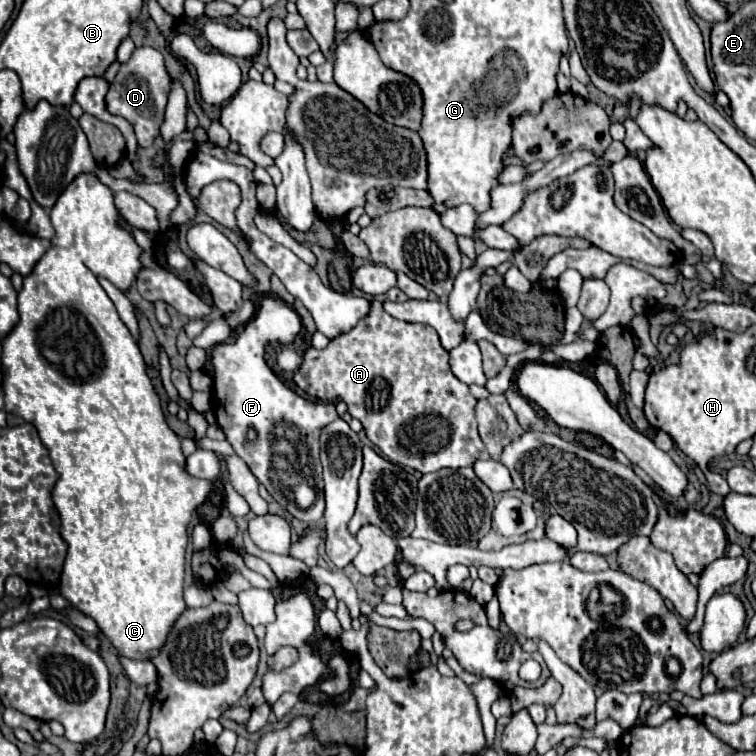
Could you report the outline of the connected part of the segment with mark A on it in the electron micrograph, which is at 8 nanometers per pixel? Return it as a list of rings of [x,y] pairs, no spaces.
[[[372,301],[370,313],[352,331],[334,337],[328,347],[310,347],[304,353],[300,369],[294,373],[294,383],[306,391],[306,395],[320,401],[332,403],[342,399],[348,405],[348,413],[364,425],[366,437],[396,465],[420,473],[434,473],[444,467],[472,467],[478,459],[490,459],[476,429],[476,399],[470,395],[468,385],[460,383],[450,371],[448,351],[440,345],[436,331],[428,325],[390,317],[380,301]]]

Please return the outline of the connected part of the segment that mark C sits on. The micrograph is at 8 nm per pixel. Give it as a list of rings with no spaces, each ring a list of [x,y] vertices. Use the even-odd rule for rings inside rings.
[[[52,245],[52,246],[51,246],[51,247],[50,247],[50,249],[48,249],[48,251],[46,251],[46,255],[44,255],[44,257],[42,257],[42,259],[40,259],[40,261],[38,261],[38,263],[36,263],[36,267],[34,267],[34,271],[32,271],[32,275],[28,275],[28,277],[26,277],[26,279],[24,279],[24,287],[22,287],[22,291],[20,291],[20,293],[18,293],[18,313],[20,313],[20,321],[18,321],[18,325],[16,325],[16,327],[14,327],[14,329],[12,329],[12,331],[10,331],[10,335],[8,335],[8,337],[6,337],[6,339],[4,339],[4,349],[2,349],[2,371],[4,371],[4,381],[2,381],[2,391],[4,391],[4,395],[6,395],[6,397],[4,397],[4,399],[6,399],[6,411],[8,411],[8,413],[12,413],[12,415],[16,415],[16,417],[20,417],[20,419],[24,419],[24,421],[26,421],[26,423],[30,423],[30,425],[34,425],[34,427],[36,427],[36,429],[38,429],[38,433],[40,433],[40,439],[42,439],[42,443],[44,443],[44,447],[48,447],[48,453],[50,453],[50,459],[52,459],[52,463],[54,463],[54,469],[56,469],[56,471],[58,471],[58,475],[60,475],[60,477],[58,477],[58,483],[56,483],[56,487],[54,487],[54,491],[52,491],[52,499],[54,499],[54,505],[56,505],[56,509],[58,509],[58,513],[60,513],[60,519],[62,519],[62,525],[60,525],[60,535],[62,535],[62,539],[64,539],[64,541],[66,541],[66,543],[68,543],[68,555],[66,555],[66,561],[64,561],[64,569],[62,569],[62,579],[60,579],[60,595],[64,595],[64,597],[66,597],[66,599],[68,599],[68,601],[70,601],[70,605],[72,605],[72,607],[74,607],[74,609],[78,609],[78,611],[82,611],[82,613],[86,613],[86,615],[90,615],[90,617],[92,617],[92,619],[94,619],[94,621],[96,621],[96,625],[98,625],[98,629],[100,629],[100,633],[102,633],[102,635],[104,635],[104,637],[106,637],[106,639],[108,639],[108,641],[110,641],[110,643],[112,643],[112,645],[114,645],[114,647],[116,647],[116,651],[118,651],[118,655],[120,655],[120,657],[126,657],[126,659],[136,659],[136,661],[152,661],[152,659],[154,659],[154,657],[156,657],[156,655],[158,655],[158,653],[160,653],[160,651],[162,651],[162,647],[164,647],[164,639],[166,639],[166,637],[168,637],[168,631],[170,631],[170,629],[172,629],[172,623],[176,623],[176,619],[178,619],[178,617],[180,617],[180,615],[182,615],[182,613],[184,613],[184,609],[186,609],[186,603],[184,603],[184,599],[182,599],[182,595],[183,595],[183,591],[184,591],[184,553],[186,553],[186,545],[188,545],[188,535],[186,535],[186,531],[188,531],[188,523],[190,523],[190,519],[192,519],[192,515],[193,515],[193,513],[194,513],[194,512],[195,512],[195,511],[196,511],[196,510],[197,510],[197,508],[198,508],[198,505],[202,505],[202,503],[204,503],[204,501],[206,501],[206,497],[208,497],[208,495],[210,495],[210,493],[212,493],[212,489],[214,489],[214,485],[212,485],[212,481],[206,481],[206,479],[196,479],[196,477],[192,477],[192,475],[188,475],[188,471],[186,471],[186,457],[184,457],[184,455],[182,455],[182,449],[180,449],[180,439],[178,439],[178,435],[176,435],[176,433],[174,433],[174,431],[172,431],[172,429],[170,429],[170,427],[168,427],[168,423],[166,423],[166,421],[164,421],[164,413],[162,413],[162,405],[160,405],[160,399],[158,399],[158,395],[156,395],[156,391],[154,391],[154,387],[152,387],[152,383],[150,383],[150,379],[148,379],[148,375],[146,375],[146,365],[144,365],[144,359],[142,359],[142,353],[140,353],[140,349],[138,349],[138,345],[136,345],[136,341],[134,341],[134,337],[132,337],[132,333],[130,333],[130,331],[128,331],[128,327],[126,327],[126,325],[124,325],[124,323],[122,323],[122,321],[120,321],[120,317],[118,317],[118,311],[116,311],[116,307],[114,307],[114,303],[112,303],[112,301],[110,301],[110,297],[108,297],[108,295],[106,295],[106,291],[104,291],[104,289],[102,289],[102,285],[100,285],[100,283],[98,283],[98,279],[96,279],[96,275],[94,275],[94,273],[92,273],[92,271],[90,271],[90,269],[88,269],[88,267],[86,267],[86,265],[84,265],[84,261],[82,261],[82,259],[80,259],[80,257],[78,257],[78,255],[76,255],[76,253],[70,253],[70,251],[68,251],[68,249],[58,249],[58,247],[56,247],[56,246],[53,246],[53,245]],[[96,351],[100,351],[100,353],[102,353],[102,359],[104,359],[104,363],[102,363],[102,365],[96,365]]]

